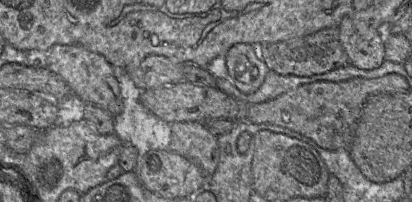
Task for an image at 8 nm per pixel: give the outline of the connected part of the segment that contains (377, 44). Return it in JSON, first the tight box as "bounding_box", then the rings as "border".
{"bounding_box":[338,17,385,70],"border":[[[350,17],[338,25],[340,42],[348,55],[350,65],[363,70],[378,68],[385,60],[383,30],[378,29],[371,38],[363,38]]]}

